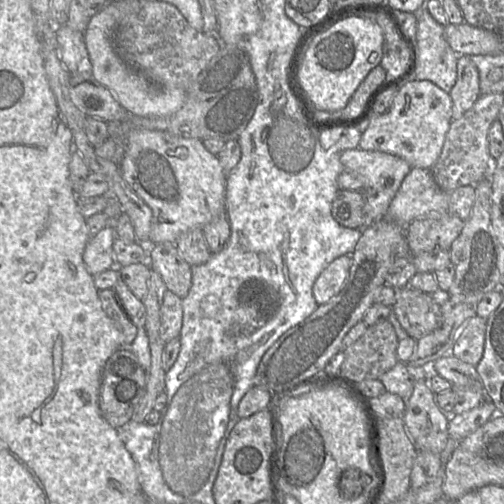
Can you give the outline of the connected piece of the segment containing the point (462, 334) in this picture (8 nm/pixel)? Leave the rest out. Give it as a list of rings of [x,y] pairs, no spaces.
[[[477,314],[469,318],[458,328],[450,354],[475,366],[484,352],[486,328],[487,318]]]

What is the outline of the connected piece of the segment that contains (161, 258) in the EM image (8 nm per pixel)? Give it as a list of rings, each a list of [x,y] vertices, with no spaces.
[[[161,242],[150,245],[145,264],[159,273],[167,290],[181,299],[188,295],[192,284],[191,266],[180,257],[175,244]]]

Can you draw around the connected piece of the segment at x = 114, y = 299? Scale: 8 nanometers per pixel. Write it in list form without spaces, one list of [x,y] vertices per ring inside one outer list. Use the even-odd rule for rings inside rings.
[[[112,289],[98,290],[102,309],[123,336],[123,345],[129,345],[136,338],[138,329],[125,311],[120,299]]]

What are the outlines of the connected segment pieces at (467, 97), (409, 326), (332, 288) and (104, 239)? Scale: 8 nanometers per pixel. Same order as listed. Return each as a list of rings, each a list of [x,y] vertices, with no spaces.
[[[459,55],[457,79],[449,95],[452,100],[452,121],[460,119],[480,96],[479,72],[470,55]]]
[[[410,286],[397,289],[392,309],[405,332],[416,341],[441,324],[441,307],[432,294]]]
[[[342,255],[321,272],[313,285],[313,296],[318,305],[326,303],[340,291],[348,276],[350,265],[351,255]]]
[[[111,226],[90,237],[83,252],[83,262],[92,276],[116,266],[113,255],[113,243],[116,239],[115,228]]]

